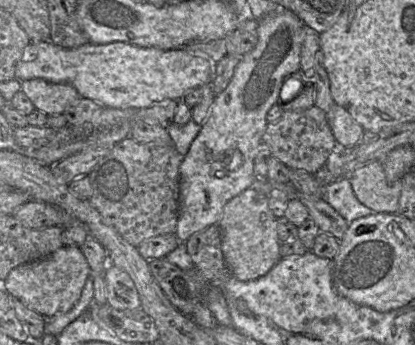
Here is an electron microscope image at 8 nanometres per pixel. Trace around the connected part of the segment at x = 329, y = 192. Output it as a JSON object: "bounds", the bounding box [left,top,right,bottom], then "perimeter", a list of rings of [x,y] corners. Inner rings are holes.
{"bounds":[322,176,373,223],"perimeter":[[[348,176],[322,186],[322,198],[330,204],[348,223],[373,213],[355,196]]]}

